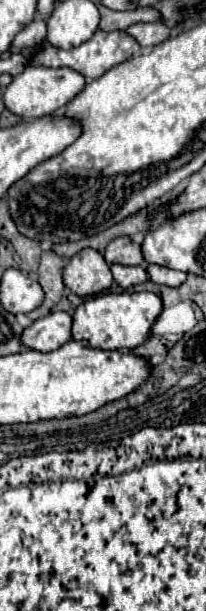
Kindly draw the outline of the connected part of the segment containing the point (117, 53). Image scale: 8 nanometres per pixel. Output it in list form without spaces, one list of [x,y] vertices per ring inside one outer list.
[[[96,30],[94,36],[88,42],[84,42],[78,48],[72,48],[72,50],[60,50],[60,48],[54,48],[54,46],[50,46],[50,44],[44,42],[44,50],[32,58],[32,64],[50,66],[50,68],[62,68],[62,66],[66,66],[66,68],[72,68],[72,70],[80,72],[86,78],[98,78],[104,72],[108,72],[110,68],[114,68],[114,66],[130,60],[138,52],[140,52],[138,42],[132,36],[128,36],[126,32],[122,32],[122,30],[116,30],[116,32]]]

